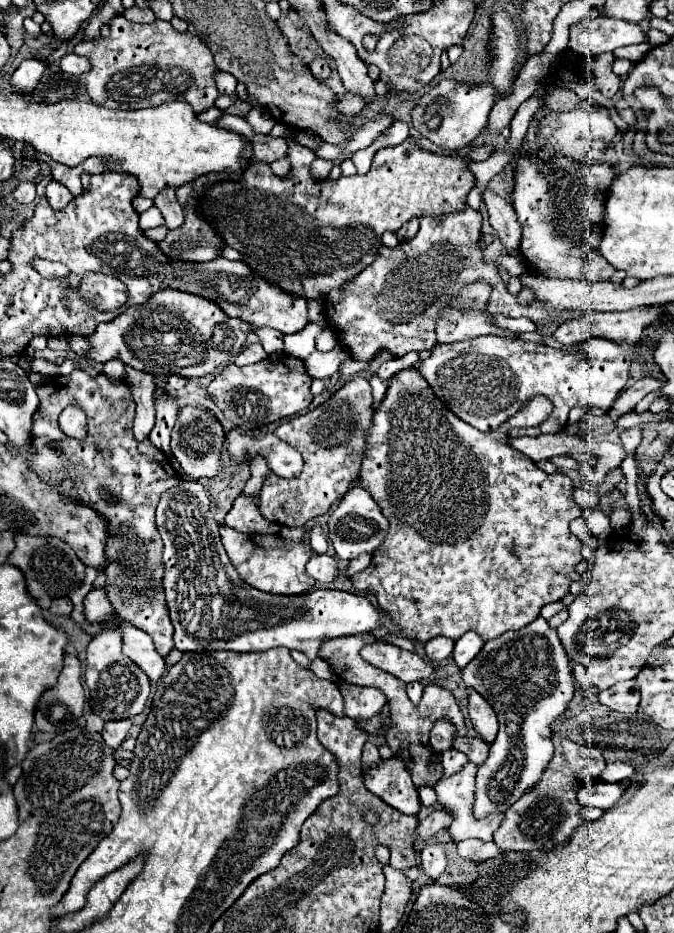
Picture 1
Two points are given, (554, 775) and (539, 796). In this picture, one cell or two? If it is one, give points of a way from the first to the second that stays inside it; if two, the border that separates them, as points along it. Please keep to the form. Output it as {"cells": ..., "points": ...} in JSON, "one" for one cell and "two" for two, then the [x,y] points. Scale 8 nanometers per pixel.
{"cells":"one","points":[[550,788]]}

